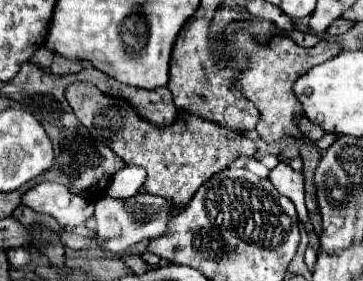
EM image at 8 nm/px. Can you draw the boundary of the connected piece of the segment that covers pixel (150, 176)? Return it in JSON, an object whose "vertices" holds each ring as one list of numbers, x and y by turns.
{"vertices":[[74,83,66,89,66,99,74,109,76,117,86,125,88,131,100,131,106,145,126,163,146,169,146,181,142,191,164,197,172,207,186,207,194,197,196,189,208,181,214,173,226,169,238,155,252,157,256,153,254,141,222,129,200,117,188,121,186,113,178,115,178,121,166,129,158,129,148,121,140,119,136,111,122,99,104,95,92,83]]}

